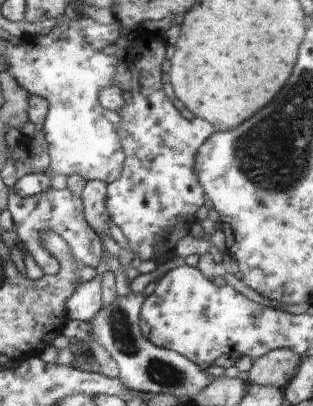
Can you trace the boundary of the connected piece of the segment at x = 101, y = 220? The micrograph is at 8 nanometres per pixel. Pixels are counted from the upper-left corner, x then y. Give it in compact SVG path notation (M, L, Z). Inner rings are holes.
M97 179L88 181L78 196L83 202L84 217L88 225L96 232L108 234L109 215L105 208L107 184Z

